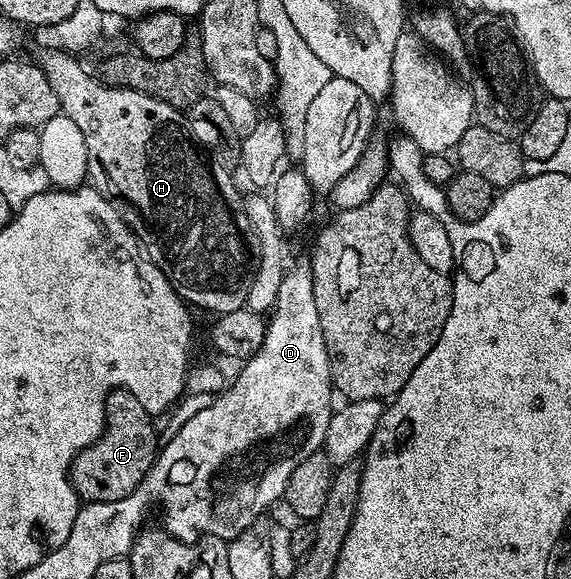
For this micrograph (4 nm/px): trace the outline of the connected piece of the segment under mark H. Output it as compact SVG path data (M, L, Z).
M58 46L45 49L37 57L37 63L45 74L45 78L49 78L49 86L53 86L53 94L57 94L60 113L71 118L77 124L78 129L81 130L85 146L88 148L88 173L103 172L104 178L139 211L131 213L128 211L125 219L131 225L131 230L135 233L143 251L147 253L147 257L171 279L171 284L175 287L175 293L188 305L194 306L196 309L198 309L197 307L204 308L207 312L215 312L214 314L235 312L237 309L244 307L249 290L253 286L256 261L254 259L247 260L247 244L243 241L243 236L248 236L248 238L254 237L255 231L245 214L245 210L241 206L231 208L230 202L223 197L222 190L215 185L215 178L217 179L217 176L213 171L213 161L207 148L195 137L195 131L191 128L191 123L187 120L186 115L180 109L169 106L164 100L158 100L149 94L141 94L132 88L109 87L108 84L103 83L98 76L92 74L88 69L87 73L83 69L83 64L79 61L79 58L76 58L72 53Z

